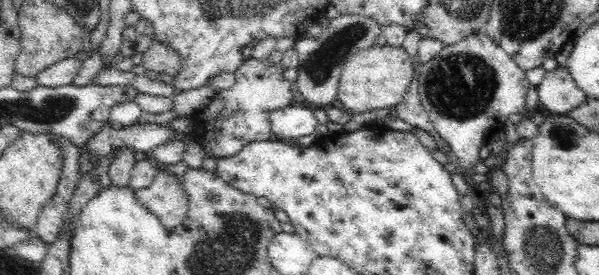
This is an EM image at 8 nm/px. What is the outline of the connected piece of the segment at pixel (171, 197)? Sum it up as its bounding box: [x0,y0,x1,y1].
[134,171,187,231]

